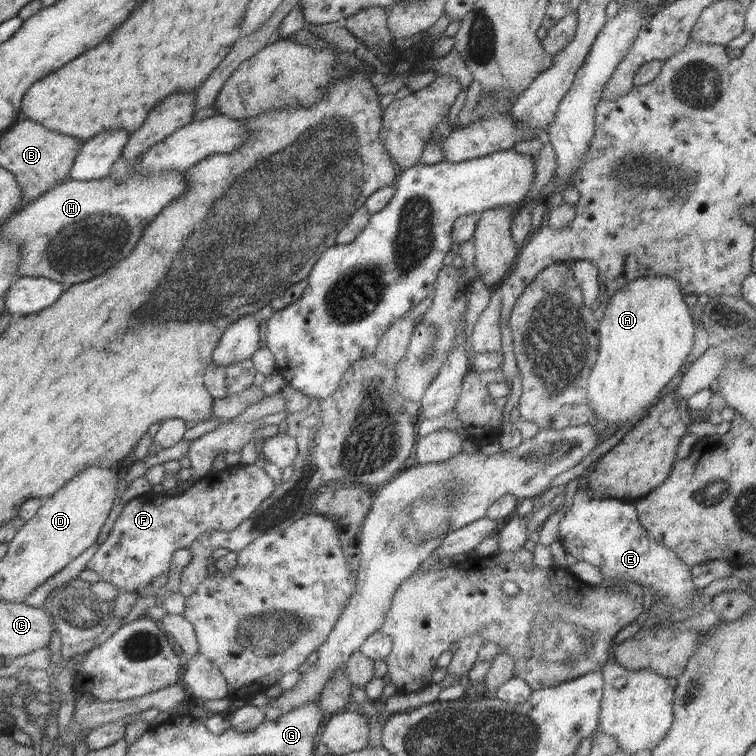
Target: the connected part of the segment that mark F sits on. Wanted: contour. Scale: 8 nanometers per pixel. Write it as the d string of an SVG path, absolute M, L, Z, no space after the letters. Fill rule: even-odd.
M230 465L224 469L209 470L200 479L176 495L166 496L160 492L140 494L128 500L113 523L107 538L99 545L98 550L87 561L86 568L96 572L98 578L116 586L121 592L136 592L147 587L157 575L167 577L170 558L177 548L188 548L193 539L202 532L210 530L228 531L235 528L242 520L248 519L251 513L271 494L276 485L262 469L252 465Z

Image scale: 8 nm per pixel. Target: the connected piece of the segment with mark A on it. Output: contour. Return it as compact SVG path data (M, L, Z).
M668 275L642 276L631 280L608 300L601 320L597 322L599 348L587 381L587 400L595 422L605 421L608 427L623 427L634 417L649 410L649 402L676 377L683 360L690 357L694 325L691 312L684 302L684 293Z

